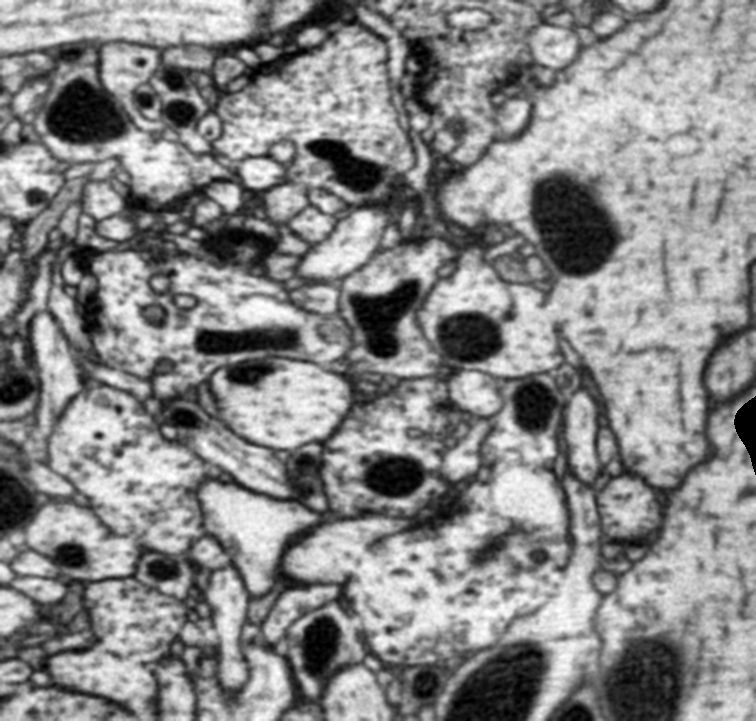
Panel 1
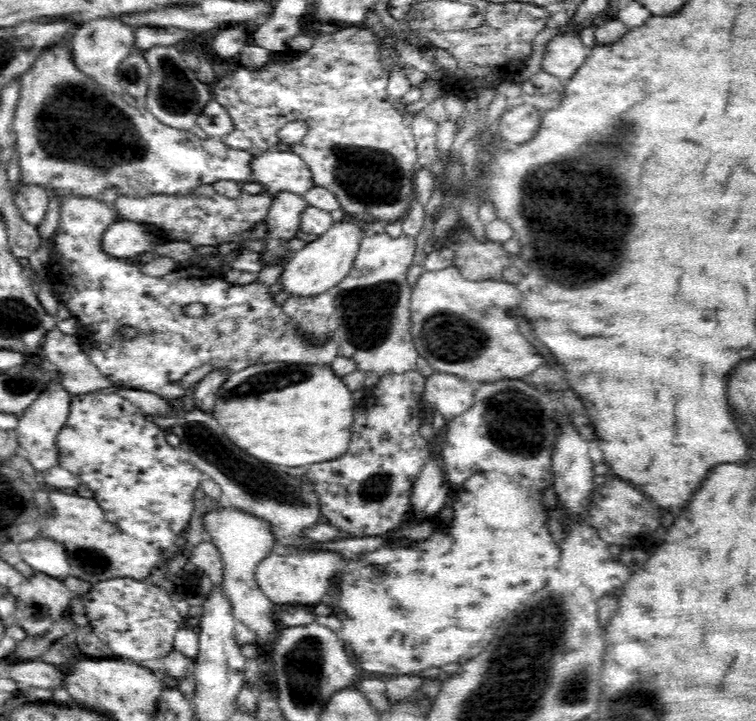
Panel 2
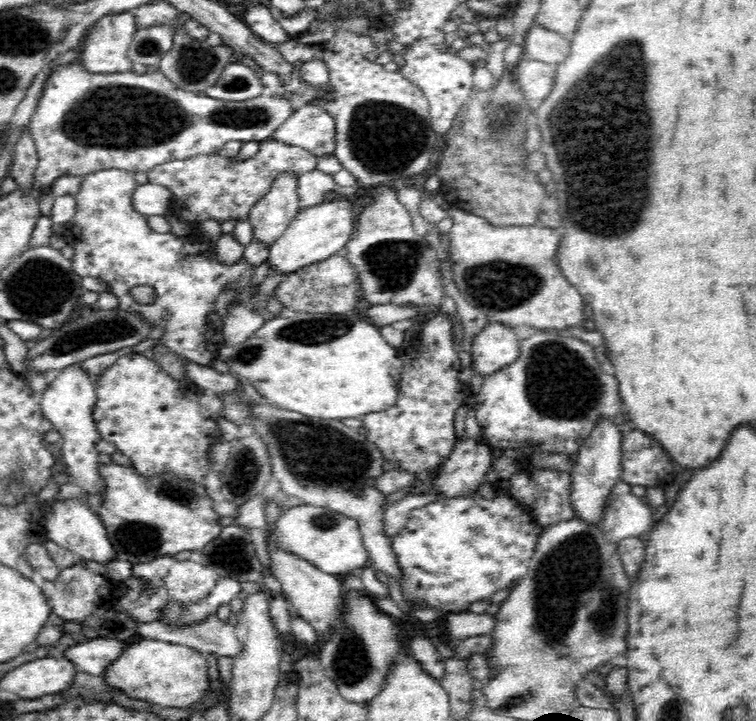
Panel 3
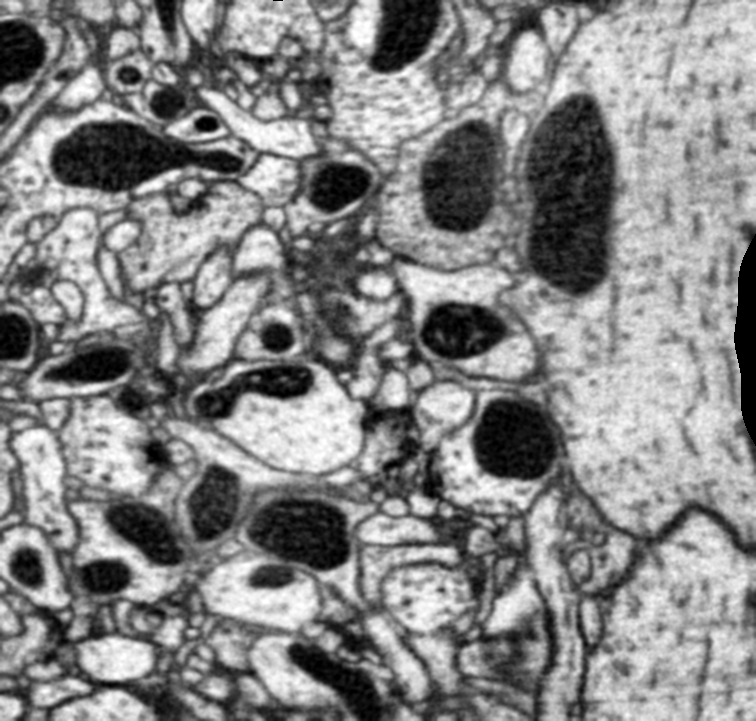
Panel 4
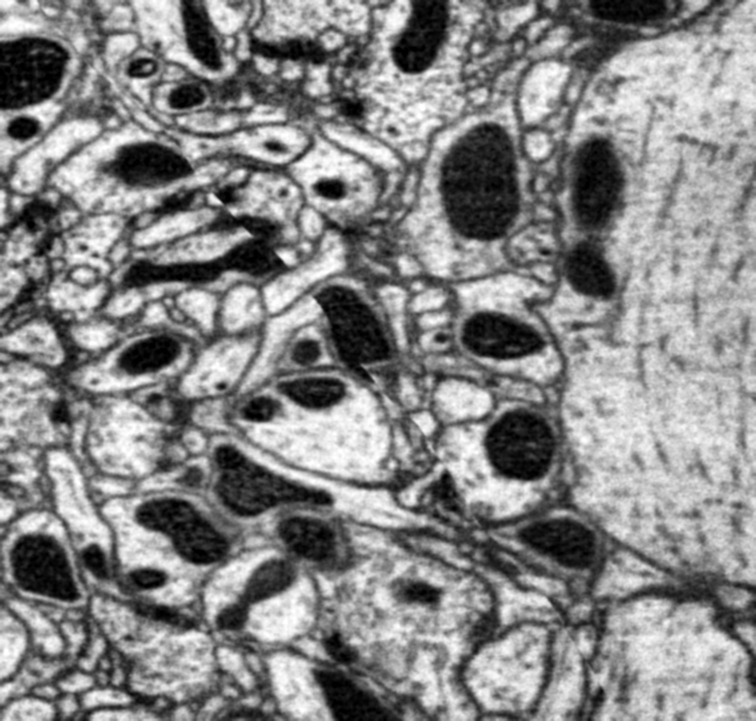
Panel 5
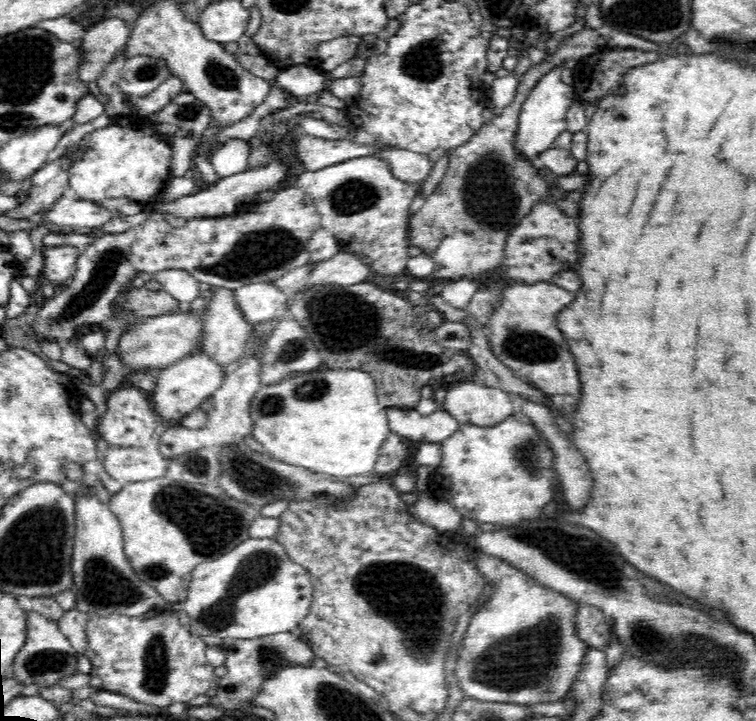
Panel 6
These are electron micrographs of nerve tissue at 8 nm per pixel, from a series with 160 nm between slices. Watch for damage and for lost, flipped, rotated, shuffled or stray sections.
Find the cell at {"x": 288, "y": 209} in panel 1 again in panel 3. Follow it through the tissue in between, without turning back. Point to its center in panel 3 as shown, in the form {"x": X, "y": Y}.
{"x": 270, "y": 218}

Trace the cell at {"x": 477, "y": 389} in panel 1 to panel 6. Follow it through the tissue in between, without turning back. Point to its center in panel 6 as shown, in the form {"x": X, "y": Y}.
{"x": 471, "y": 403}

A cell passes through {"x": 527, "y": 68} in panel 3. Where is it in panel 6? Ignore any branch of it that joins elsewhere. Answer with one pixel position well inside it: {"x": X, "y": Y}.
{"x": 559, "y": 161}

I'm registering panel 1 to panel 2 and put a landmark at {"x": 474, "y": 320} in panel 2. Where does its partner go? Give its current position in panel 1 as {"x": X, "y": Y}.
{"x": 504, "y": 324}

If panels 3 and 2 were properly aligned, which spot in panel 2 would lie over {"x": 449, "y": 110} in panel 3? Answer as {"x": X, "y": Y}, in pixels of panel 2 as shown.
{"x": 433, "y": 157}

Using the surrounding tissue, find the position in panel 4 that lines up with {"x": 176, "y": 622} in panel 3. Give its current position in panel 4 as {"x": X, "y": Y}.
{"x": 123, "y": 662}

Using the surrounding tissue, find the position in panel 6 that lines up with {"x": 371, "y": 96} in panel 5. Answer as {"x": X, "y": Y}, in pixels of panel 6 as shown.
{"x": 384, "y": 101}

